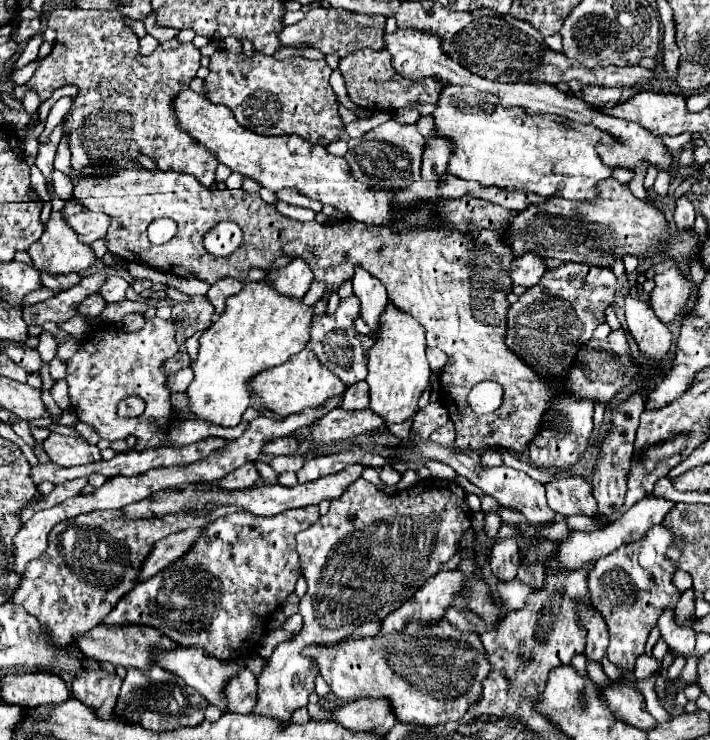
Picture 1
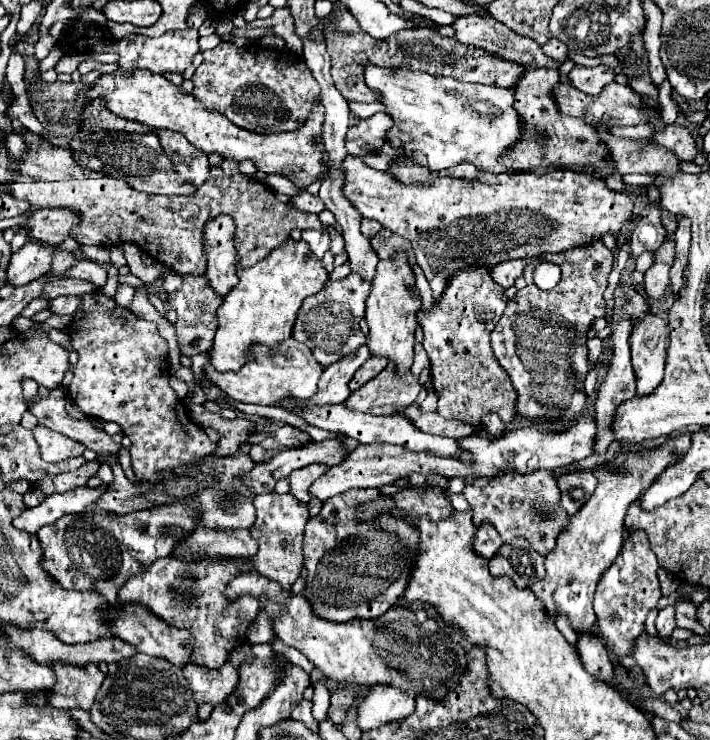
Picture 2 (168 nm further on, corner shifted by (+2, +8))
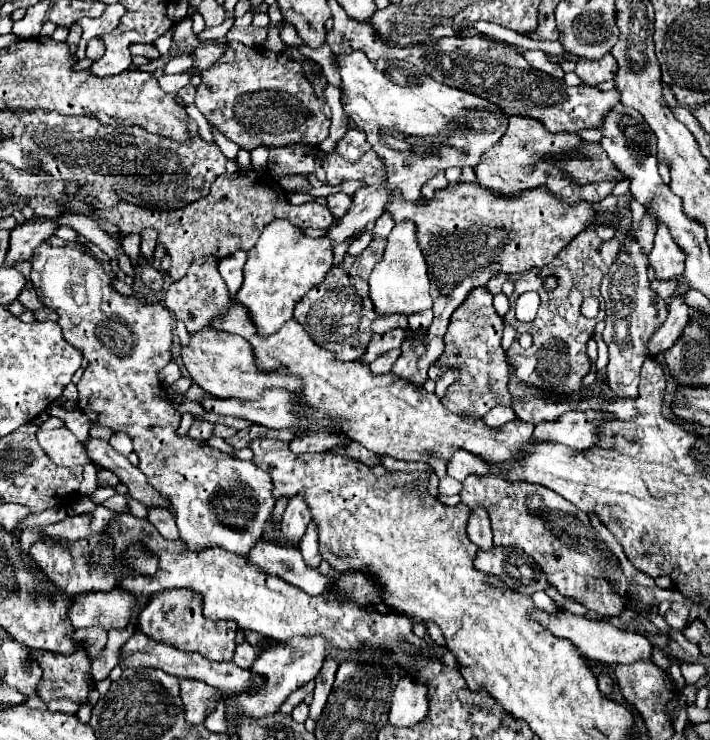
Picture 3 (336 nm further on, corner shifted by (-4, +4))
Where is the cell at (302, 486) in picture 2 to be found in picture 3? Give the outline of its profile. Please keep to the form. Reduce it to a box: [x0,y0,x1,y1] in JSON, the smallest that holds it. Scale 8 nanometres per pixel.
[282,494,310,546]

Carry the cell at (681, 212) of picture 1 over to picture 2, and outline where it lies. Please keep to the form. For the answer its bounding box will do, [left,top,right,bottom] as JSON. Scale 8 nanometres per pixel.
[670,216,690,294]

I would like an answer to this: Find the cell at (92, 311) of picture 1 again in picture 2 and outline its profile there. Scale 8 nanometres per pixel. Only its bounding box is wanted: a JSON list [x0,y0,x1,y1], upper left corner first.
[50,296,82,314]

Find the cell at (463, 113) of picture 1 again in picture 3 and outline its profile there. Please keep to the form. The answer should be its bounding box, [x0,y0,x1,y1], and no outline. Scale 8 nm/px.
[326,52,508,244]

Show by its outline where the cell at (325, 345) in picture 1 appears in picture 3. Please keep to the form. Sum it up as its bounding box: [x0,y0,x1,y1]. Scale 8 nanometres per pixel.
[294,236,386,360]

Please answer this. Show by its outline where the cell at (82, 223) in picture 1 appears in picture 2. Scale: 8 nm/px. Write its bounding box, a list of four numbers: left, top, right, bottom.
[24,208,80,244]

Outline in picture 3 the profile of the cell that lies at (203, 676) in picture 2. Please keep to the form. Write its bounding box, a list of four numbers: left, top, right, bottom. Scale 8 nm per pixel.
[180,680,222,724]

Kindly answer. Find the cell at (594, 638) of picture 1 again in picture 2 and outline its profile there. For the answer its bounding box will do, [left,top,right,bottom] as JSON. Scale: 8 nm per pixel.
[578,632,614,682]

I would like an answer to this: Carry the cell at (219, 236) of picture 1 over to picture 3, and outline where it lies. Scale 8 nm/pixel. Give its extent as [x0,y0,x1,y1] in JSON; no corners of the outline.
[220,252,246,296]

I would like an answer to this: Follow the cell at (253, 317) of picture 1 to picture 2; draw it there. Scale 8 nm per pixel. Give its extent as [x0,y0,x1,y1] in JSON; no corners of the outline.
[210,238,326,372]

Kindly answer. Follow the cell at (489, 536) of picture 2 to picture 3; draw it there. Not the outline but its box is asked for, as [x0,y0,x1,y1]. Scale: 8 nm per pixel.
[468,508,494,550]

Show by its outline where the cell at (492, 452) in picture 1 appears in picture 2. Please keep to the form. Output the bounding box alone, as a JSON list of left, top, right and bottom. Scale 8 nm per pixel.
[482,414,506,438]

